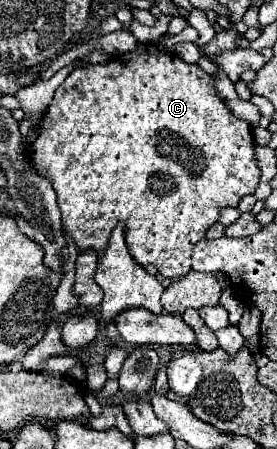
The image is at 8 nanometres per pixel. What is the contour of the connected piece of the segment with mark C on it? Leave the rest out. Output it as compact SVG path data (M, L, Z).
M138 42L136 50L120 54L108 64L102 64L102 66L88 64L88 66L74 68L74 72L58 86L46 116L38 122L38 128L40 128L40 134L38 134L36 142L30 146L30 160L36 168L36 172L40 176L46 176L52 182L52 186L58 194L58 206L62 210L62 224L64 224L66 232L74 238L78 252L84 252L86 248L104 252L108 246L110 232L114 230L114 226L118 222L124 222L126 224L126 244L128 244L132 258L140 266L154 264L160 270L160 274L166 278L180 278L190 272L192 248L206 236L206 230L218 222L220 210L236 208L246 194L254 194L254 190L258 188L258 182L260 182L260 168L258 168L258 160L254 154L254 136L252 136L250 124L244 120L238 120L234 114L230 114L230 110L224 106L224 102L216 96L214 80L210 74L206 74L198 64L184 62L174 52L158 50L156 44Z

